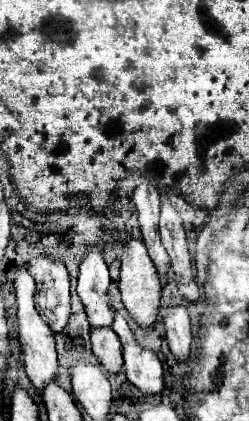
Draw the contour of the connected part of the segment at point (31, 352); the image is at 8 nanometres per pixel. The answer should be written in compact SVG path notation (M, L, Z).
M18 267L16 273L16 299L18 299L18 337L22 343L22 351L24 351L24 365L26 365L26 373L30 383L34 385L36 393L42 395L44 387L56 381L56 373L58 373L58 355L56 355L56 343L54 343L54 333L52 329L48 329L48 325L44 325L42 317L36 313L34 307L34 279L28 273L26 267Z

